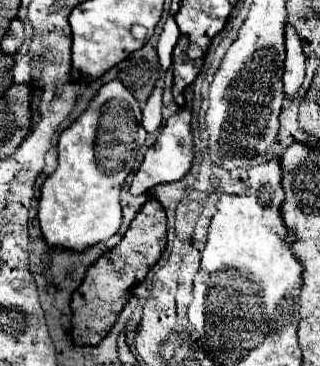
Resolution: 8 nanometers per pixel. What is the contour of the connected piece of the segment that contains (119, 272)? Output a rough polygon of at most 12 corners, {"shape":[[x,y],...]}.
{"shape":[[148,198],[72,300],[72,340],[98,346],[166,248]]}

